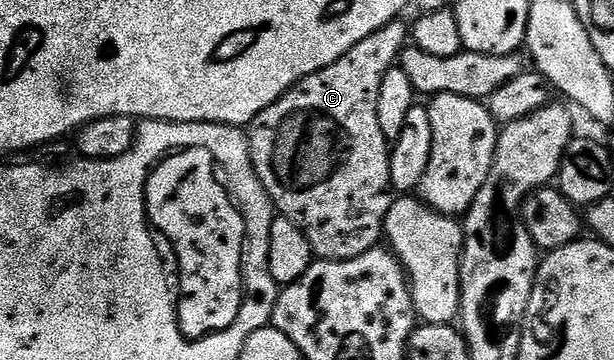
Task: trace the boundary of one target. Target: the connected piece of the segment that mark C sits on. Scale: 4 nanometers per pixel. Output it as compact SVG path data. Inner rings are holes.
M402 19L389 21L380 31L360 39L360 43L356 43L356 47L352 47L343 57L336 59L336 63L332 63L328 67L308 75L300 83L296 83L276 103L272 103L272 107L260 111L260 115L256 115L256 119L248 126L250 158L260 183L266 189L275 210L292 223L296 223L296 227L300 227L300 231L304 231L315 258L327 261L356 259L367 253L369 249L375 248L383 240L386 216L392 204L392 190L390 188L390 151L392 145L386 140L384 131L380 131L380 118L376 115L376 103L380 99L380 83L384 83L384 75L389 69L395 68L403 49L407 48L408 25L405 25L404 22L405 20Z

